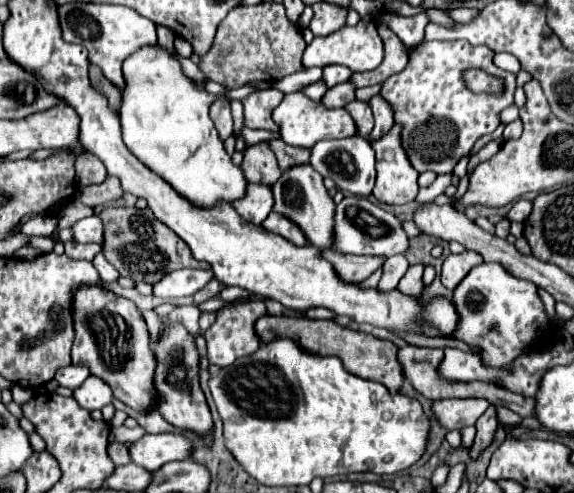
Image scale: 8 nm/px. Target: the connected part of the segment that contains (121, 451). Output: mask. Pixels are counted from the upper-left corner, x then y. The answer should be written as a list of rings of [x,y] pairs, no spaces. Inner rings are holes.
[[[111,443],[111,445],[107,447],[107,453],[109,453],[109,457],[111,457],[111,461],[113,461],[115,465],[123,465],[123,463],[129,463],[129,461],[131,461],[125,443]]]

